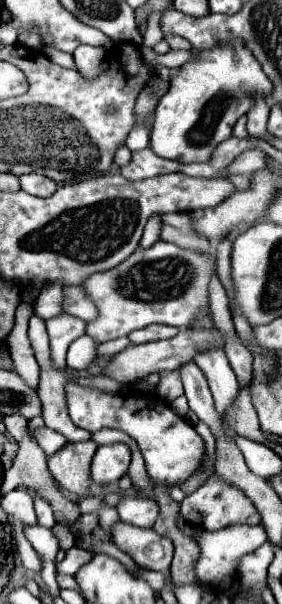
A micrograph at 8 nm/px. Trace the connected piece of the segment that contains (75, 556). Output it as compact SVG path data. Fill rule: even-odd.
M75 545L75 547L69 549L69 553L65 555L65 559L61 563L57 563L57 571L73 575L73 573L79 571L79 567L83 567L87 561L91 561L91 557L93 557L91 551L85 551L79 545Z

